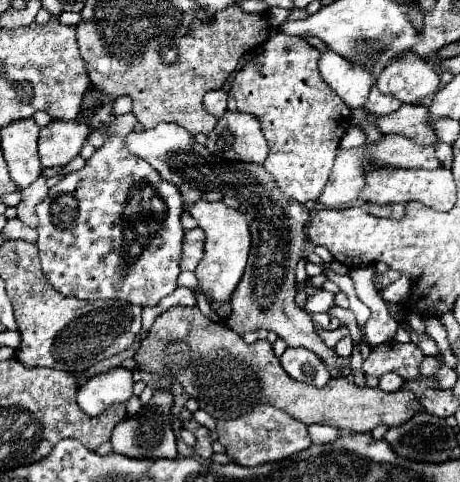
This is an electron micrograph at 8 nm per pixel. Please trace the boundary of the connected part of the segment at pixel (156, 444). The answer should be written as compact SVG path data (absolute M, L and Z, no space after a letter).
M155 393L151 405L143 407L139 415L131 419L123 419L117 429L113 429L111 435L111 445L113 453L135 457L135 459L175 459L177 457L177 445L175 445L175 435L171 429L171 403L173 395L171 393Z

